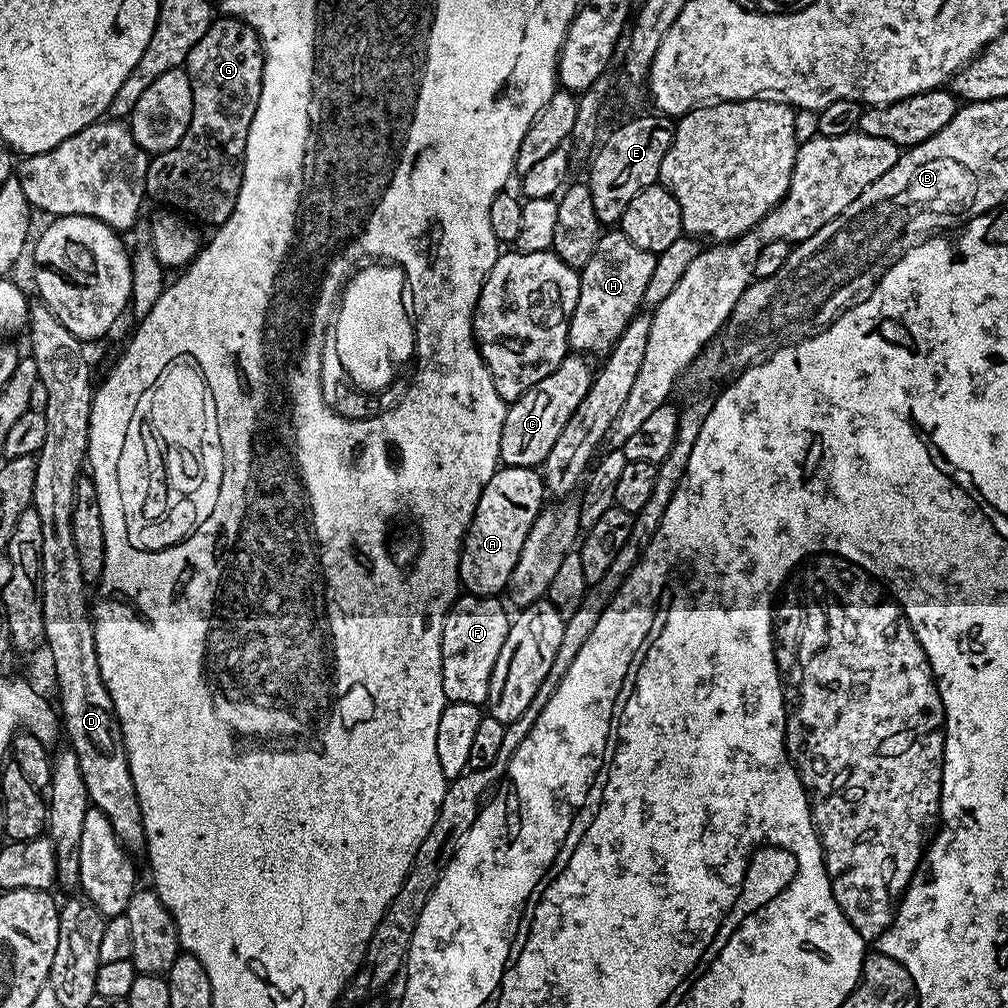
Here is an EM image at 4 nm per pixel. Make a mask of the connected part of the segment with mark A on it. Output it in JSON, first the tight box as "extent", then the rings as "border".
{"extent":[460,466,546,597],"border":[[[501,466],[486,482],[482,494],[478,498],[478,506],[464,533],[464,542],[460,546],[460,582],[465,593],[473,596],[499,597],[508,587],[514,566],[518,562],[518,554],[522,554],[522,542],[526,542],[526,534],[530,534],[530,526],[538,518],[541,508],[545,507],[546,489],[543,475],[536,468],[509,468]]]}

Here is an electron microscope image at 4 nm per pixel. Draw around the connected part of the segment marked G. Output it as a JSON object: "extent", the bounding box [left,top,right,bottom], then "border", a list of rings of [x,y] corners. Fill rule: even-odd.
{"extent":[144,14,264,226],"border":[[[227,14],[221,17],[221,20],[220,17],[213,19],[198,46],[194,46],[188,55],[186,71],[192,91],[190,126],[186,134],[182,134],[182,142],[178,142],[178,146],[157,152],[149,159],[144,179],[149,201],[157,200],[160,206],[187,214],[197,221],[205,220],[211,226],[224,224],[238,202],[238,190],[244,177],[243,155],[250,134],[250,122],[254,122],[254,110],[258,110],[258,98],[262,94],[264,69],[264,43],[260,41],[260,35],[242,19]]]}

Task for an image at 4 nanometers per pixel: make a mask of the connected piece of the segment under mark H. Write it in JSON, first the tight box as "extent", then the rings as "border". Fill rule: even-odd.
{"extent":[568,230,656,354],"border":[[[619,230],[603,233],[594,250],[594,258],[579,269],[578,302],[568,327],[568,347],[576,354],[607,354],[618,342],[622,330],[641,311],[650,274],[654,274],[656,256],[630,242]]]}

